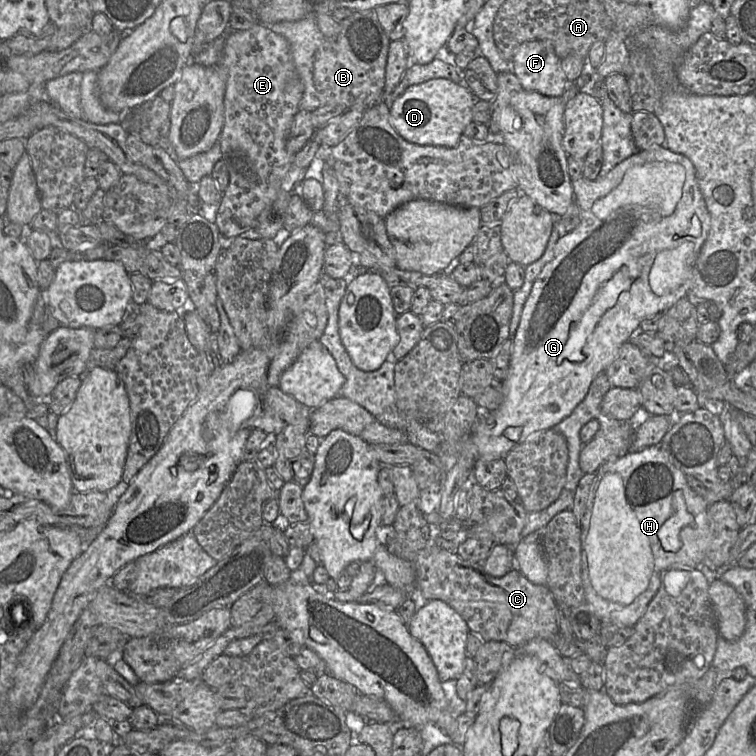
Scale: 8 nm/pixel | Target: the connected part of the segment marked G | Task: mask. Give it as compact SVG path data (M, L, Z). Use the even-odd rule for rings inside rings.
M665 146L652 147L648 150L638 151L630 156L604 177L599 177L593 181L581 177L571 182L573 201L580 209L580 223L573 231L559 238L554 247L551 260L544 265L542 271L535 279L531 292L525 301L520 322L512 340L508 375L502 381L502 403L495 410L479 410L478 408L476 421L466 436L455 443L448 443L444 440L441 443L437 455L442 464L444 476L454 467L459 459L504 459L513 448L522 444L534 433L552 429L560 421L569 416L575 407L585 398L592 381L597 375L604 373L608 366L616 359L621 346L625 342L630 341L635 333L640 330L640 324L644 319L655 314L662 314L678 300L689 296L693 268L710 231L711 216L698 186L695 167L686 156L675 153ZM693 216L697 216L701 222L702 231L697 238L689 235ZM647 253L656 255L652 268L641 265L641 257Z

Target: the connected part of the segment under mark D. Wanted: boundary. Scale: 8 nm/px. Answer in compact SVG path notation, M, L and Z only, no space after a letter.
M433 78L408 87L392 104L390 122L407 141L419 145L456 147L460 136L473 121L475 95L450 79Z

